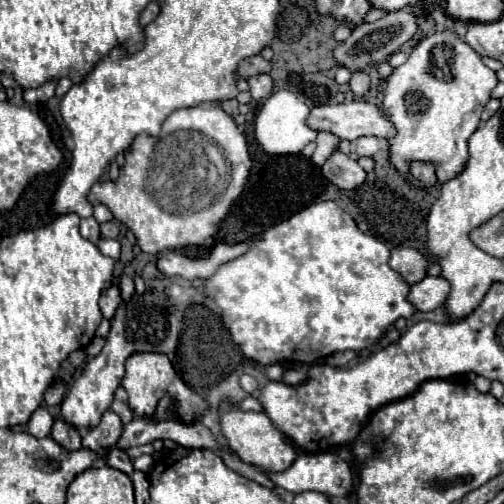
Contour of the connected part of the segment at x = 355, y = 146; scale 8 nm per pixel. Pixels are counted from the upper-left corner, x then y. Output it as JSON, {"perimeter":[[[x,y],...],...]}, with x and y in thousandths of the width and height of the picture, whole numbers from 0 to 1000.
{"perimeter":[[[720,270],[696,282],[696,302],[708,302],[712,310],[744,310],[752,298],[752,278],[740,270]]]}

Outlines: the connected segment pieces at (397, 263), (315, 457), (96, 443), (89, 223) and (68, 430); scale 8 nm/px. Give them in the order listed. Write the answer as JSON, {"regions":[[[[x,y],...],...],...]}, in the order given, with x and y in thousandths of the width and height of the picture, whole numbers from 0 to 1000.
{"regions":[[[[784,492],[784,496],[776,496],[772,524],[812,563],[835,560],[847,548],[847,532],[851,532],[851,516],[823,492]]],[[[641,897],[641,901],[597,901],[589,913],[562,937],[530,937],[530,944],[558,968],[593,980],[609,972],[641,976],[653,984],[688,984],[700,972],[700,937],[692,917],[669,897]]],[[[212,813],[204,821],[196,845],[188,845],[165,861],[165,889],[181,893],[181,897],[196,897],[200,889],[220,889],[240,869],[240,857],[244,857],[240,829],[224,813]]],[[[165,433],[161,437],[161,468],[185,484],[196,484],[200,468],[196,468],[196,444],[188,433]]],[[[109,833],[109,841],[105,841],[105,849],[101,849],[101,869],[117,881],[117,885],[125,885],[129,893],[157,893],[161,889],[161,861],[145,849],[145,845],[137,845],[137,841],[129,841],[125,833]]]]}

